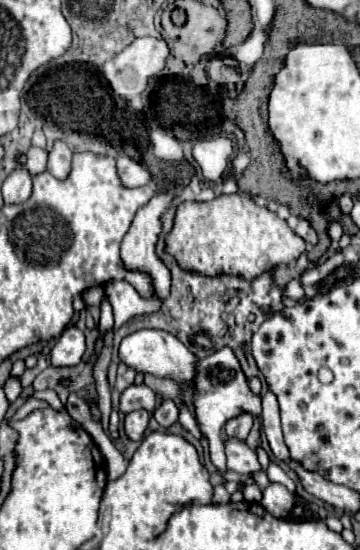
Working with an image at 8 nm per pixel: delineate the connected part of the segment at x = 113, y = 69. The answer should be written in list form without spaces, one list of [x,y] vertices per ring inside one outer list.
[[[152,36],[136,38],[130,46],[126,46],[120,54],[116,54],[112,60],[104,64],[104,76],[110,82],[114,94],[130,102],[136,94],[146,90],[150,76],[156,76],[162,72],[168,54],[170,52],[168,52],[168,44],[164,44],[164,38],[152,38]]]

